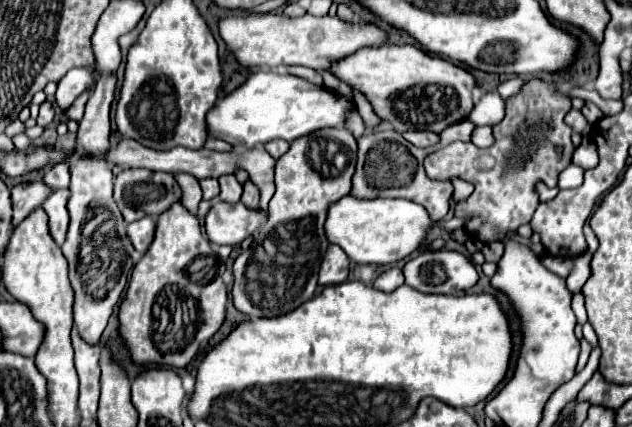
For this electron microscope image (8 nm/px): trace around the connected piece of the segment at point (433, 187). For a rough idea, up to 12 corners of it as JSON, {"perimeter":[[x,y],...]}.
{"perimeter":[[464,119],[420,149],[394,129],[358,139],[352,195],[402,197],[440,221],[452,183],[424,173],[424,157],[470,139]]}

